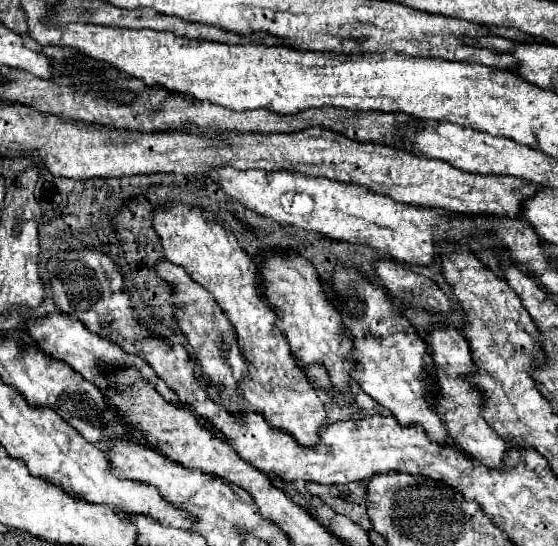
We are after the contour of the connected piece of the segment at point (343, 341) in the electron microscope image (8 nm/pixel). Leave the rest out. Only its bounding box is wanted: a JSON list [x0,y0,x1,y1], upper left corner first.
[259,253,359,409]

